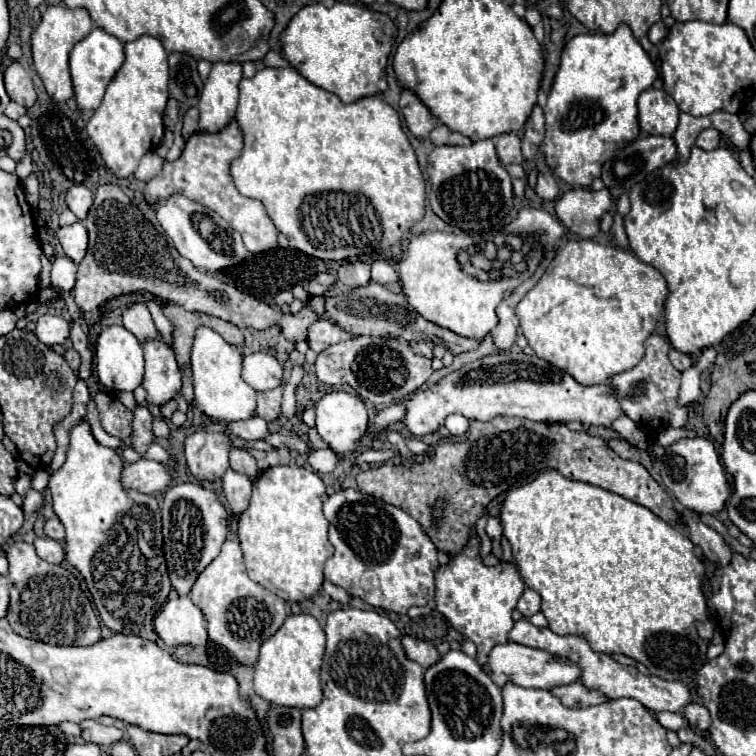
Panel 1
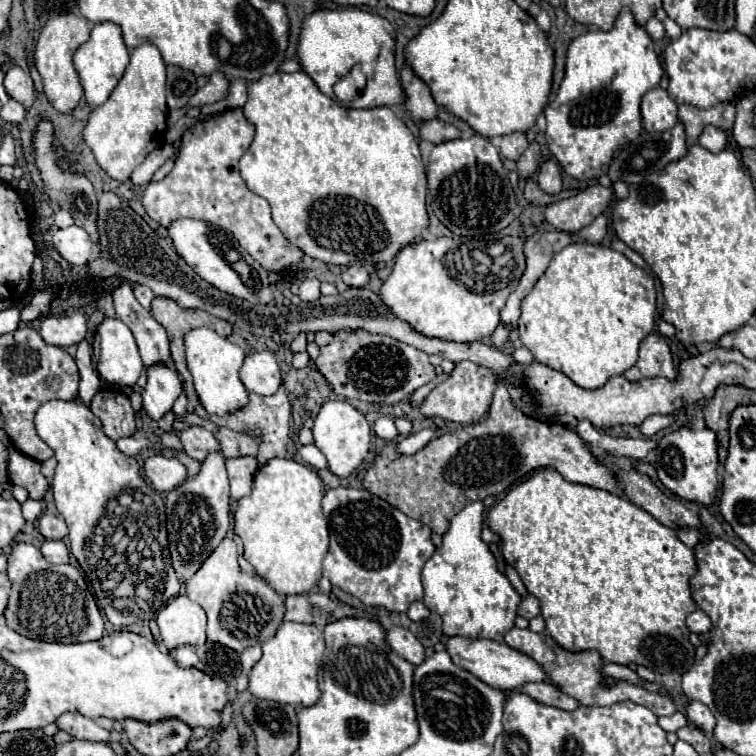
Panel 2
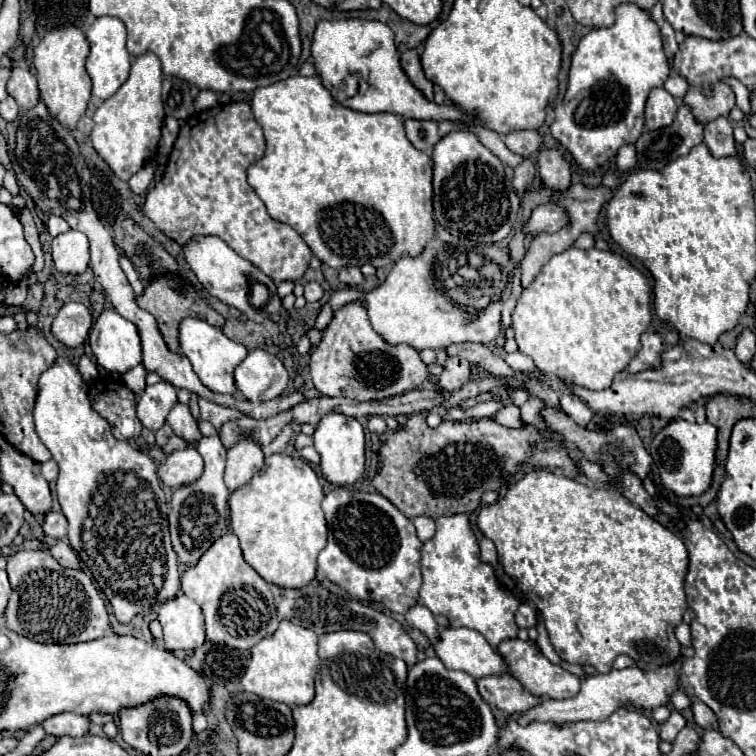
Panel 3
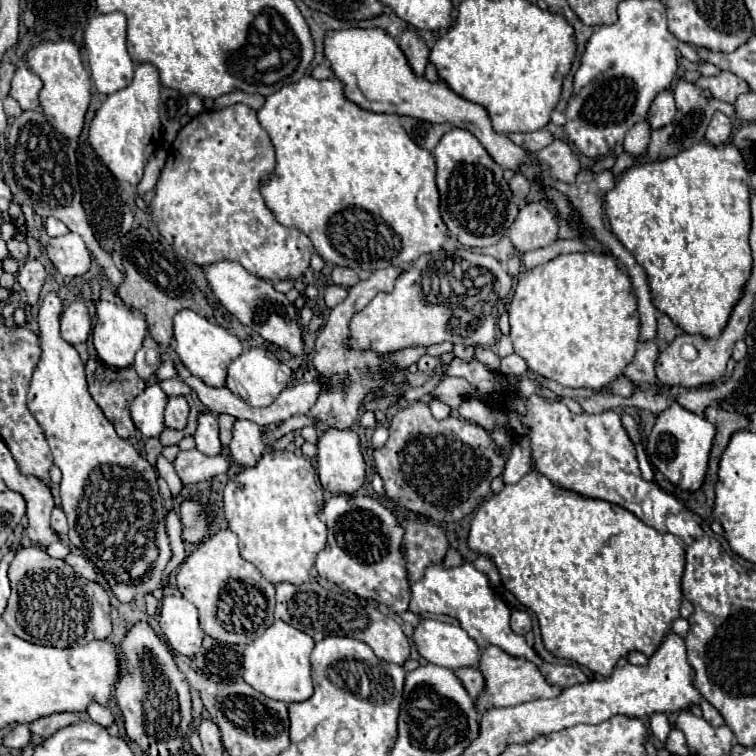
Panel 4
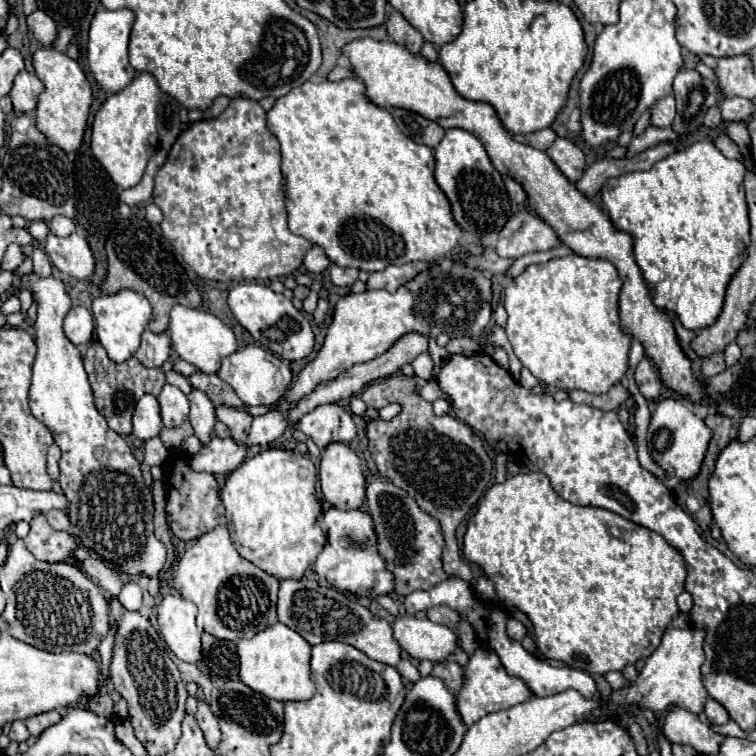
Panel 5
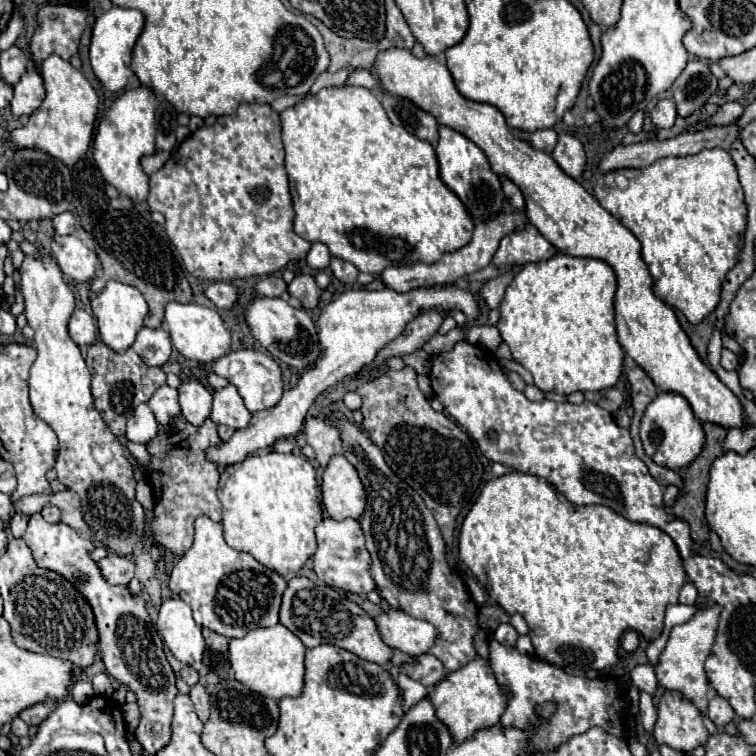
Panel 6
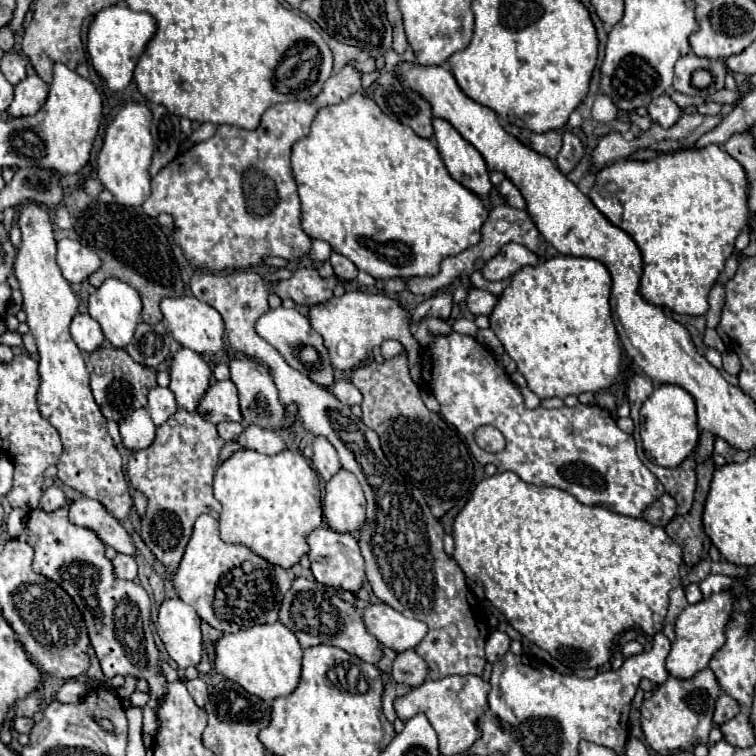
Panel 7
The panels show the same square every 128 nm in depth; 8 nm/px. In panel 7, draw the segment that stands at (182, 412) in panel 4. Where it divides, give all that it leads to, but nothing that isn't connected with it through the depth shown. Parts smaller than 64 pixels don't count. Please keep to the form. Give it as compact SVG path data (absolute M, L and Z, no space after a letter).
M156 386L148 392L148 404L146 404L152 420L156 426L164 424L174 412L176 412L176 398L172 396L170 388Z

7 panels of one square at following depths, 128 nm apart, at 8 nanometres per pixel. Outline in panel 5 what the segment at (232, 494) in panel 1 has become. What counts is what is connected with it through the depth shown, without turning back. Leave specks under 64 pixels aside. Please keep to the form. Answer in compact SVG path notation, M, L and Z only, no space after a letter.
M220 404L216 408L216 420L224 422L230 432L232 432L232 438L236 442L244 442L246 436L248 436L248 428L252 424L252 416L248 414L248 410L244 408L234 408L234 406L226 406L226 404Z

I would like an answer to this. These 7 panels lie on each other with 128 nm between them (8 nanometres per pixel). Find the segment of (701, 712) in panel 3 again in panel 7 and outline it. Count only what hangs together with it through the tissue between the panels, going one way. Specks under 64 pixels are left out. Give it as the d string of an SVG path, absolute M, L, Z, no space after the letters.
M720 694L720 698L716 700L714 722L720 726L720 724L732 720L738 712L740 712L740 704L738 704L732 696L728 696L728 694Z

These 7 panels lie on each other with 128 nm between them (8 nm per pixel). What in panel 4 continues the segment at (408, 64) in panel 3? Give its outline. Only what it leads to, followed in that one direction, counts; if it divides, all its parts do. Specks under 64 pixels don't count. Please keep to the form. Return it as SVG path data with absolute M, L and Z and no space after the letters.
M406 28L406 30L402 30L402 34L398 38L398 44L400 44L402 52L406 54L412 70L418 76L422 76L424 74L424 68L426 68L426 62L428 62L428 54L430 54L424 38L416 30Z

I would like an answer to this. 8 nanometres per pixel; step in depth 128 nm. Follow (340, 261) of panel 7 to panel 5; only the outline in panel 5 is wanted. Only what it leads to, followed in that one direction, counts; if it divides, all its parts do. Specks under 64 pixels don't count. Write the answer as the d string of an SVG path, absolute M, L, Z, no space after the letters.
M330 264L330 278L336 286L352 286L358 280L356 268L342 268L338 264Z

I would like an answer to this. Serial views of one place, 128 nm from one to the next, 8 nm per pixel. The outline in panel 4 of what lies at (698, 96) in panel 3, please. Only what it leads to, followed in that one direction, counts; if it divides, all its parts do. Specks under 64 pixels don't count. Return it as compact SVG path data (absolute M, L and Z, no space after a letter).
M720 70L718 76L710 76L710 78L702 76L696 84L698 84L698 88L704 88L710 96L714 96L722 102L730 102L730 104L736 100L736 96L750 92L748 84L730 70Z

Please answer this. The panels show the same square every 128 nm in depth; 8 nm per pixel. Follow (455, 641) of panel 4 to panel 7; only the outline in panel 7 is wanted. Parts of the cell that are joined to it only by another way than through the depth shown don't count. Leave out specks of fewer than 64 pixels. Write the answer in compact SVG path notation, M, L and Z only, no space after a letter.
M384 602L370 604L362 612L366 630L378 638L380 644L394 652L414 648L428 632L428 626L420 620L406 618Z

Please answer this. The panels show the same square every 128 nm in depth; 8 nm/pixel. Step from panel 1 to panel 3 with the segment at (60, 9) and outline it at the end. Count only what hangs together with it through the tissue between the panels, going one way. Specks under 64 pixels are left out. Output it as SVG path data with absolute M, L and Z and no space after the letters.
M60 28L50 30L34 48L32 64L36 68L38 90L40 96L54 120L58 120L64 128L74 130L82 114L86 112L90 94L92 94L92 80L86 72L86 58L90 54L90 46L84 34L78 28Z

